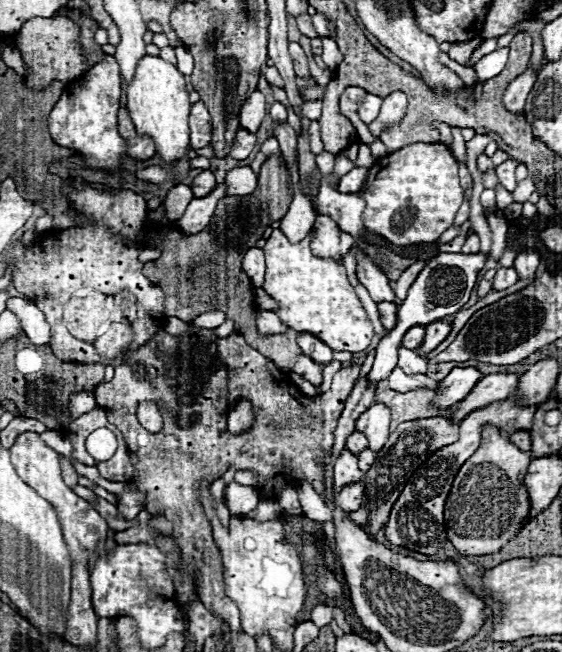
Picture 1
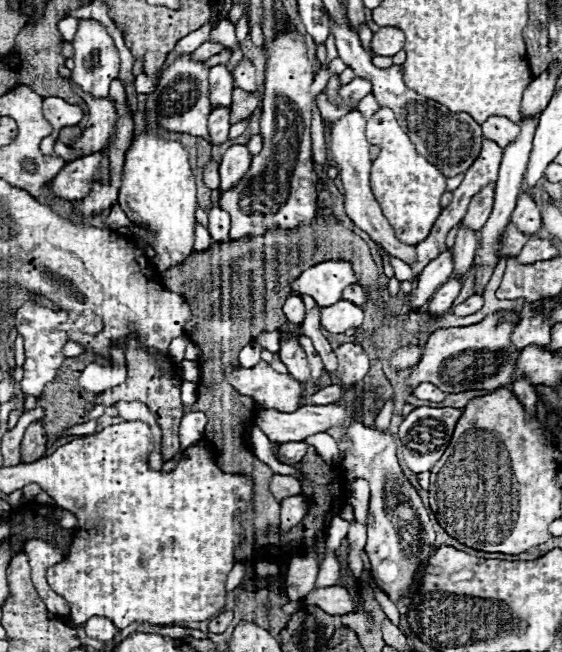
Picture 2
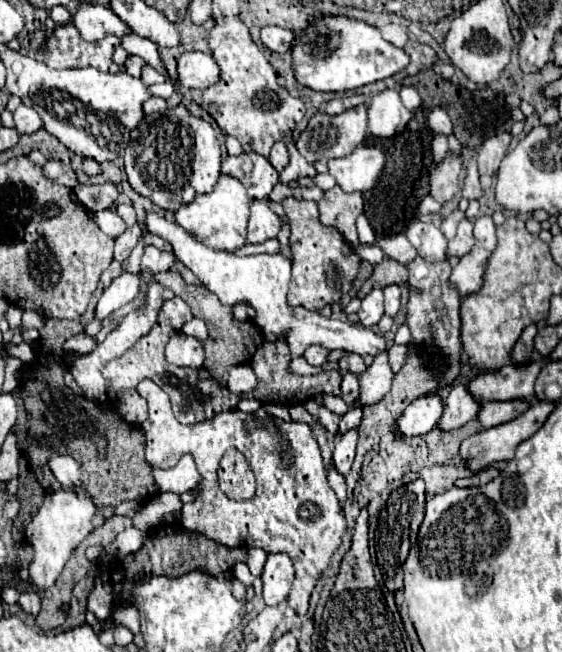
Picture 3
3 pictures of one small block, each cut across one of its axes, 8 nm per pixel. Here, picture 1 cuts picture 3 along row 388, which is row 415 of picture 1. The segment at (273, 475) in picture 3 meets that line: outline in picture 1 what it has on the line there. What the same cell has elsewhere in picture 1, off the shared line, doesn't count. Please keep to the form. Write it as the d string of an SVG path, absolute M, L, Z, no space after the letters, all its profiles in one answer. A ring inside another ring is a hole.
M142 402L138 406L138 420L152 434L162 432L162 428L164 428L164 420L162 420L162 414L160 414L160 408L156 402Z

